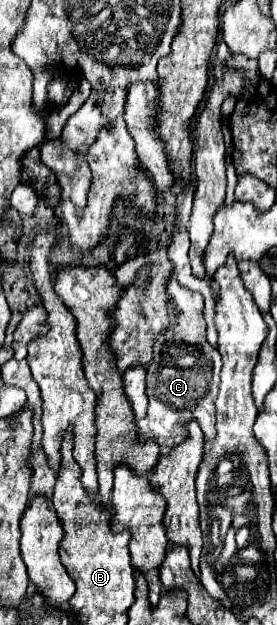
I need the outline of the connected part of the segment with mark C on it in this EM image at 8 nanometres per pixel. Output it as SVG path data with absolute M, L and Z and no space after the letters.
M175 279L167 281L167 307L175 311L171 323L159 333L153 345L153 359L145 365L145 383L149 411L143 417L139 427L139 441L157 441L161 447L175 447L181 441L187 441L185 425L197 421L205 433L205 441L213 437L213 401L219 391L219 369L221 357L219 351L207 343L205 337L205 319L203 319L203 297L197 291L191 291L179 285Z

